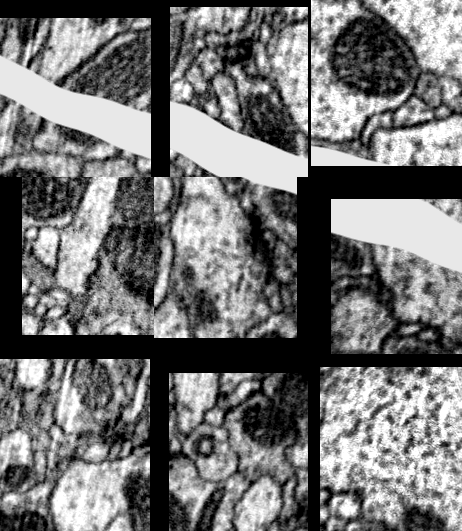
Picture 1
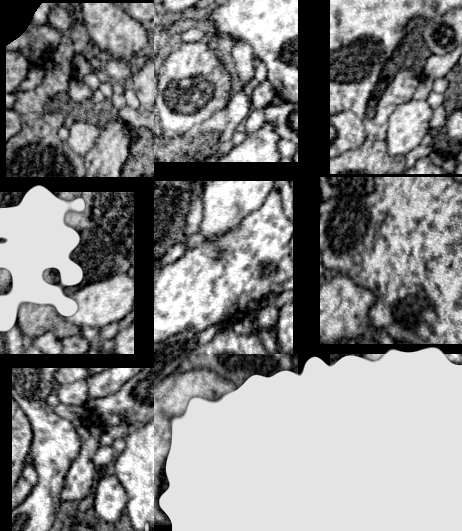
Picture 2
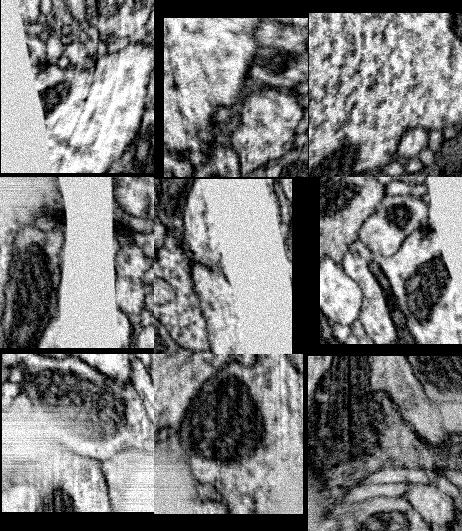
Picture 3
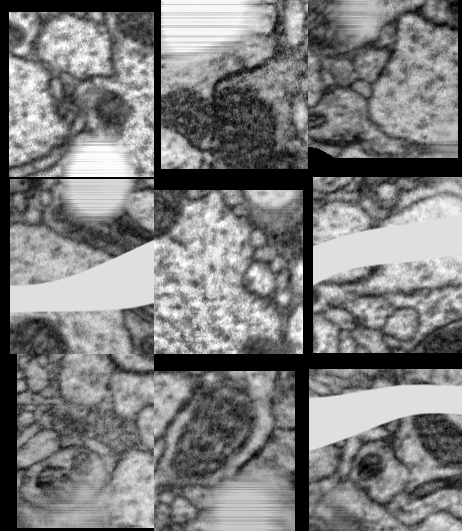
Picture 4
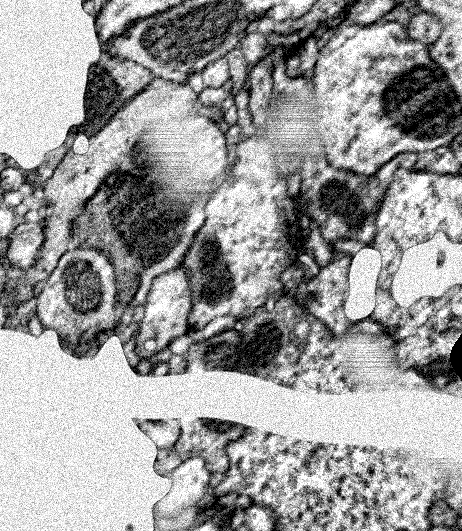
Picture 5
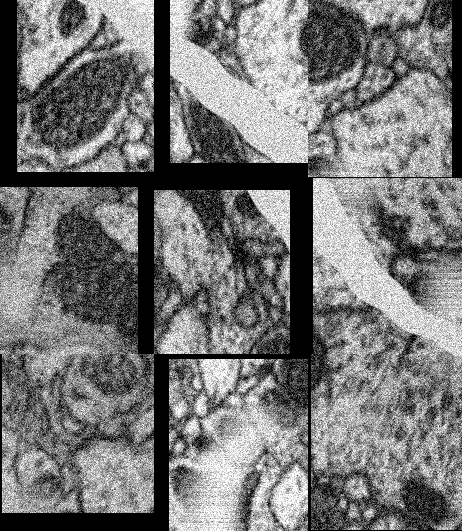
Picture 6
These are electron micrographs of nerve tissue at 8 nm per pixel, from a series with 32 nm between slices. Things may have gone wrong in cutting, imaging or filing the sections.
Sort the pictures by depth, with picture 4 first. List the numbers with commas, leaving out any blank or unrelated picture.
4, 3, 6, 2, 1, 5

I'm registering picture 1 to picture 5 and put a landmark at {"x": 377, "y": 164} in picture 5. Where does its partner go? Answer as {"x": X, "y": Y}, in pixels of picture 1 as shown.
{"x": 354, "y": 130}

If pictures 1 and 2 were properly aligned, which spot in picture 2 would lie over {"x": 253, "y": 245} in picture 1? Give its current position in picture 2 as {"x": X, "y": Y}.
{"x": 235, "y": 311}

